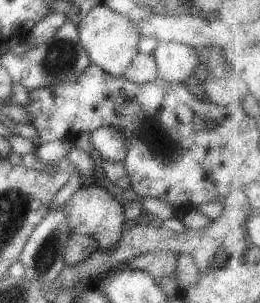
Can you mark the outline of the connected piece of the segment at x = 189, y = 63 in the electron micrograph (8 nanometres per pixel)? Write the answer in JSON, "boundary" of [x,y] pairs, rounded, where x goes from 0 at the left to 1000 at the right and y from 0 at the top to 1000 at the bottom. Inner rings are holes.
{"boundary":[[[608,135],[588,185],[608,261],[646,277],[715,281],[715,267],[773,228],[762,165],[696,142]]]}

